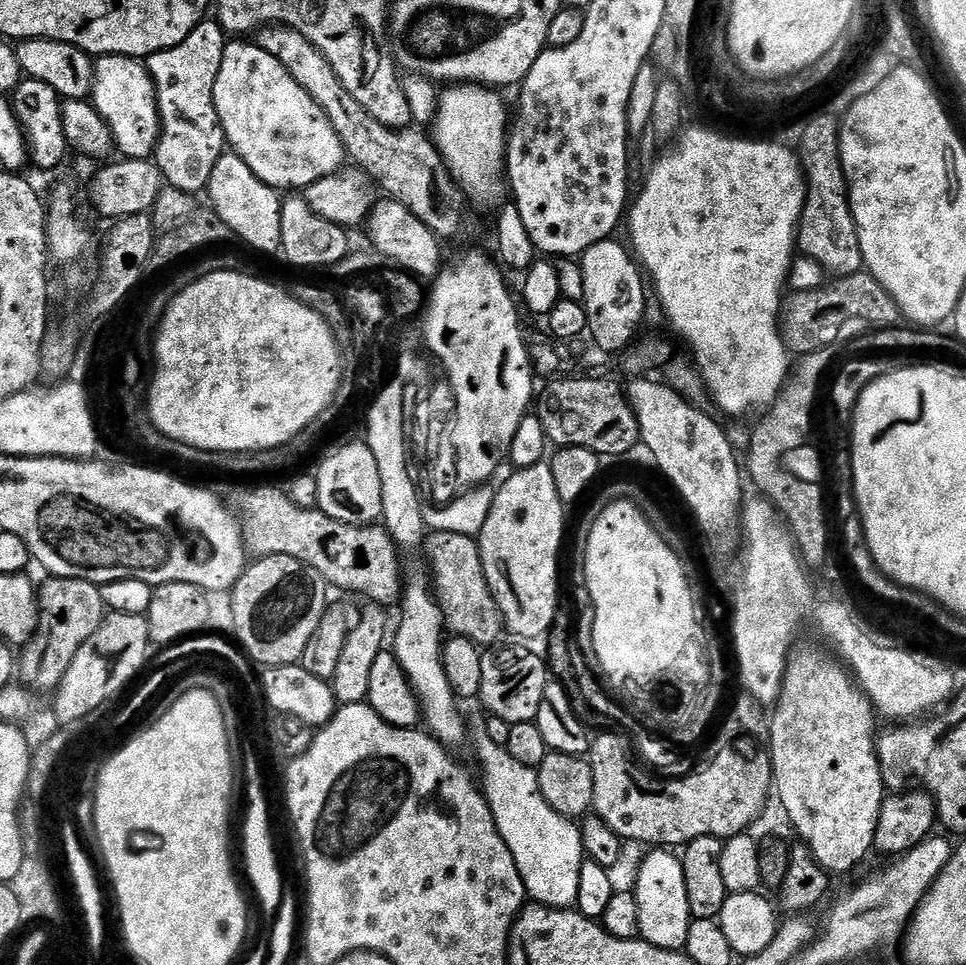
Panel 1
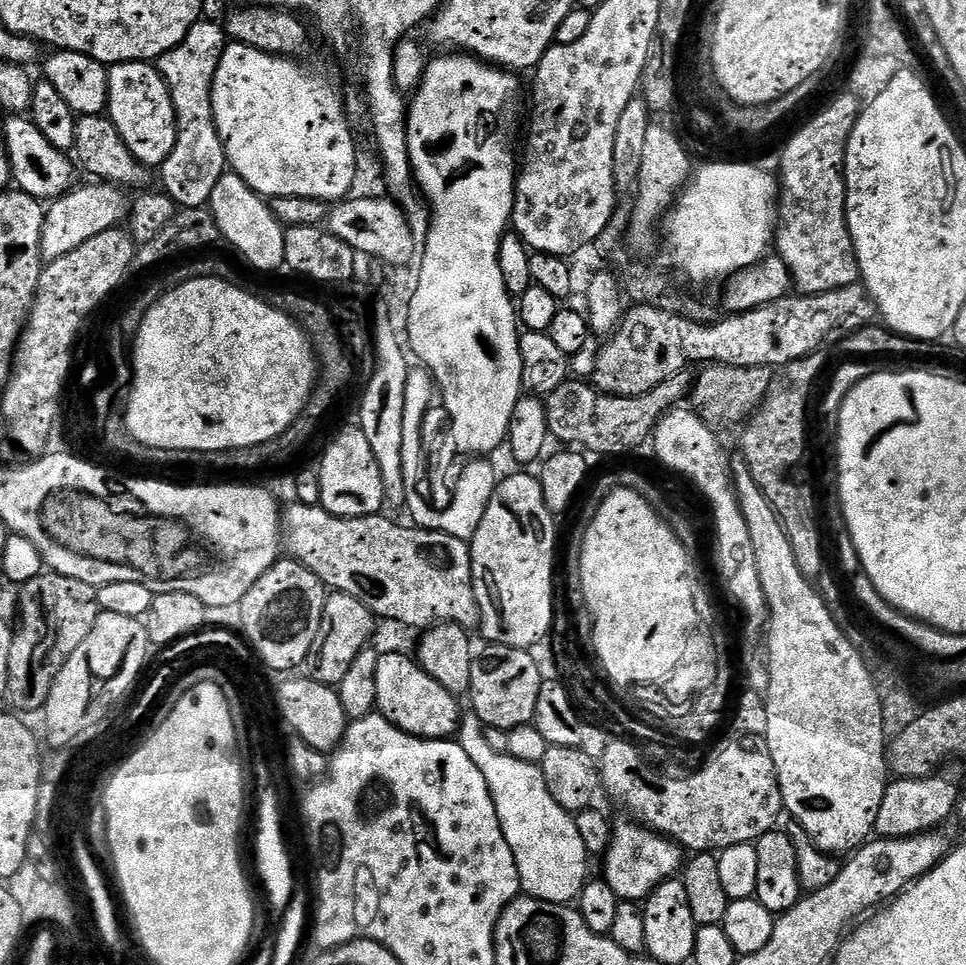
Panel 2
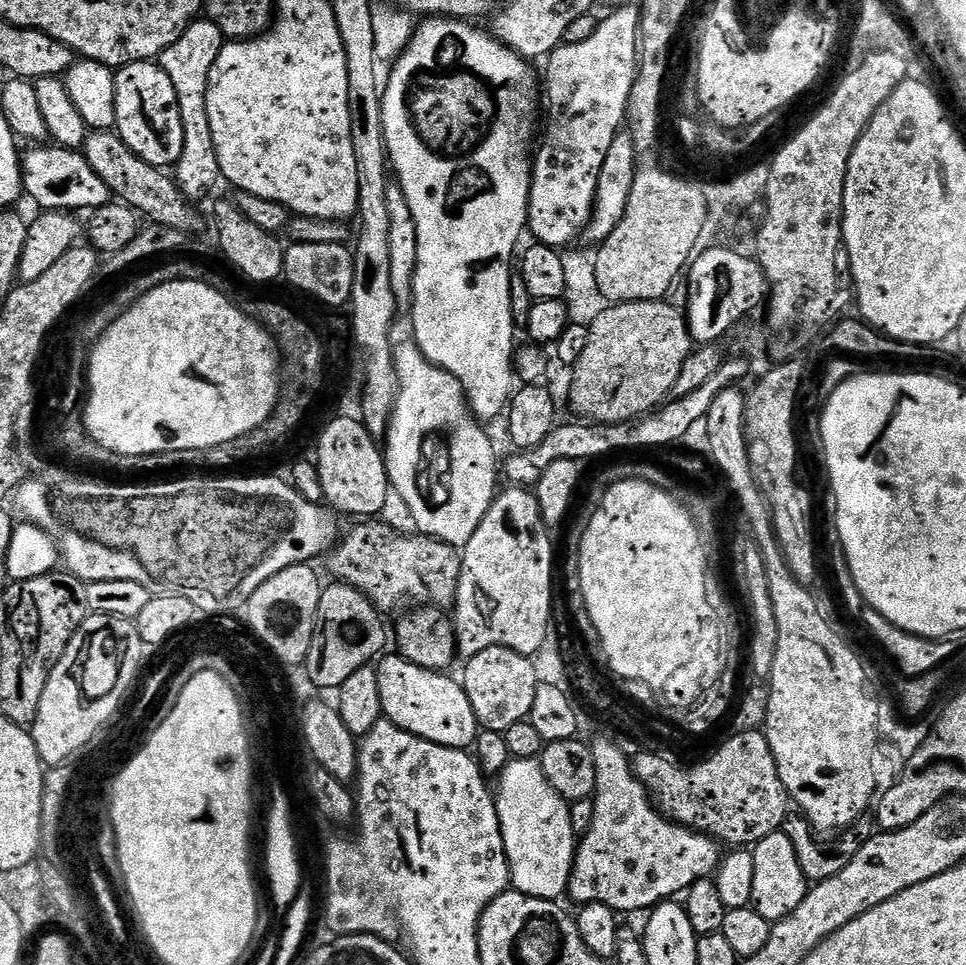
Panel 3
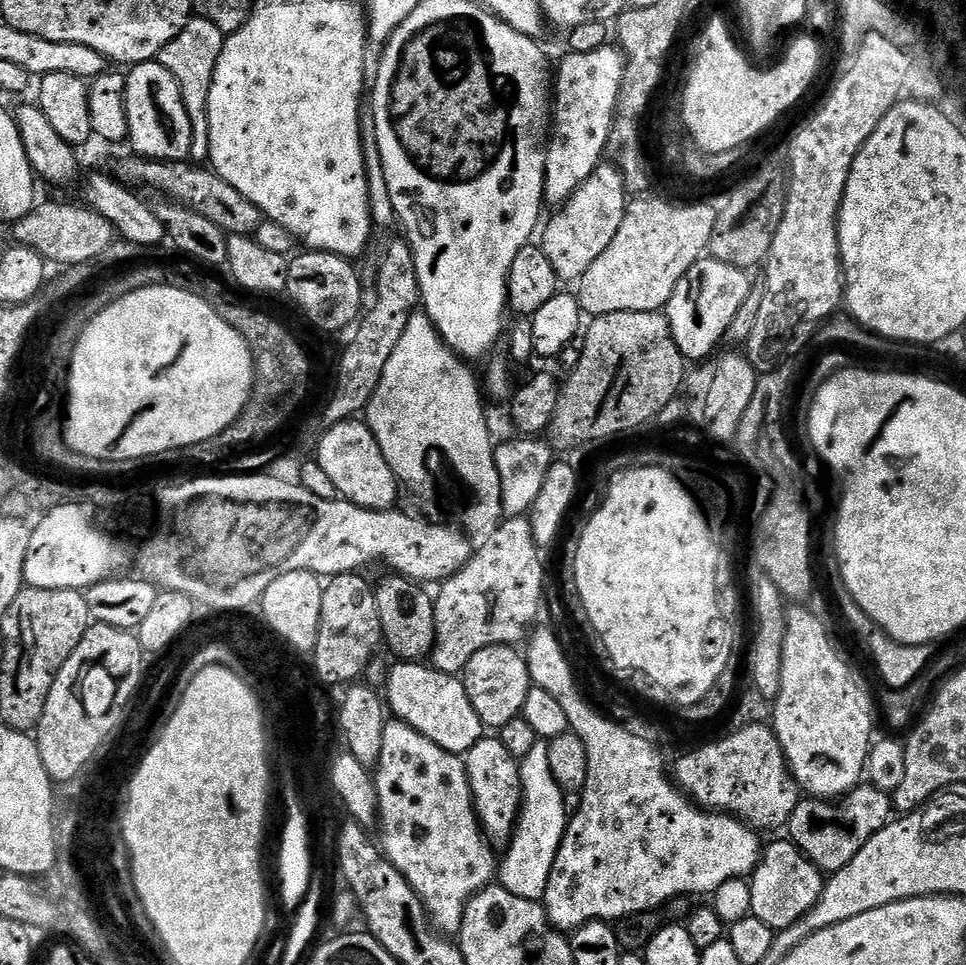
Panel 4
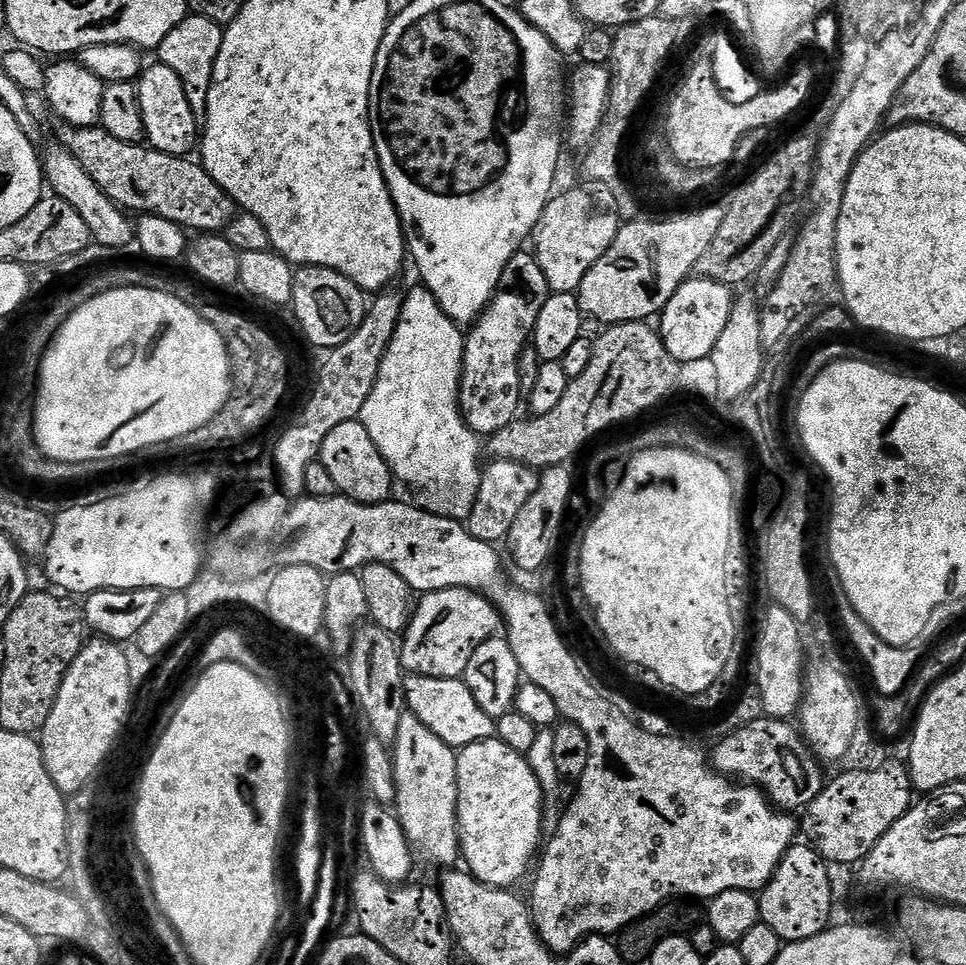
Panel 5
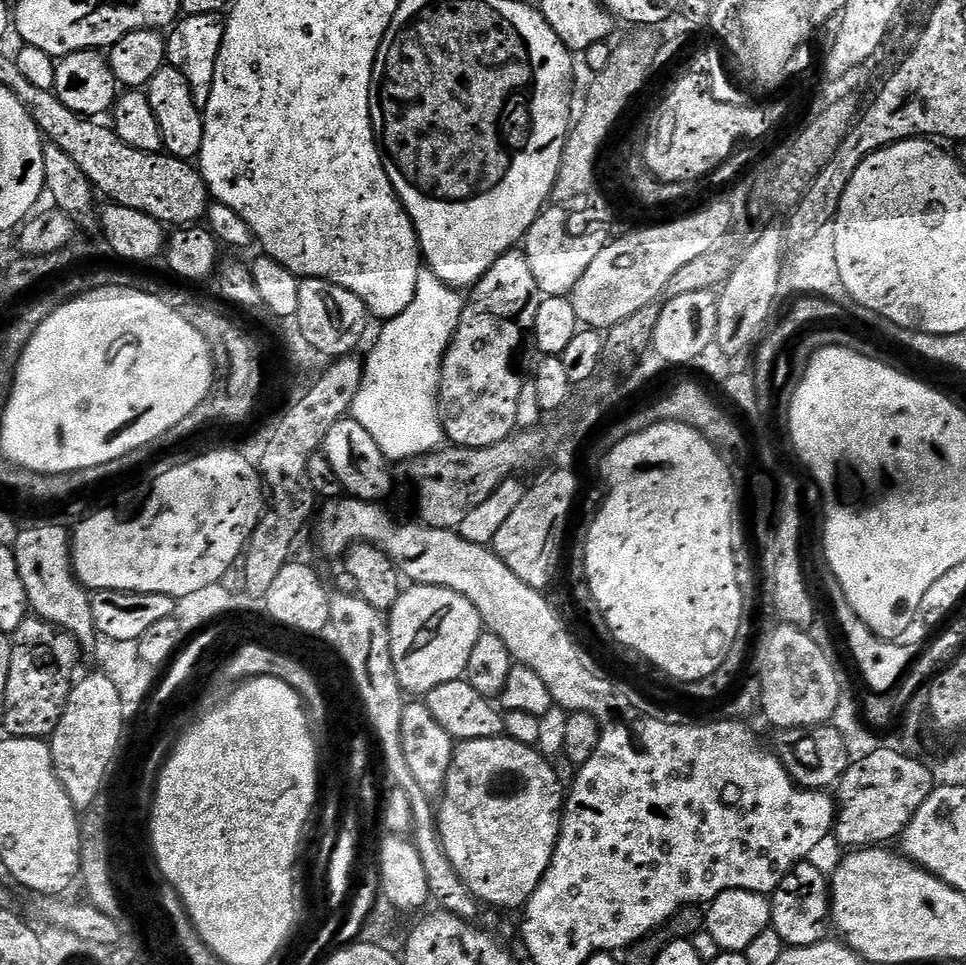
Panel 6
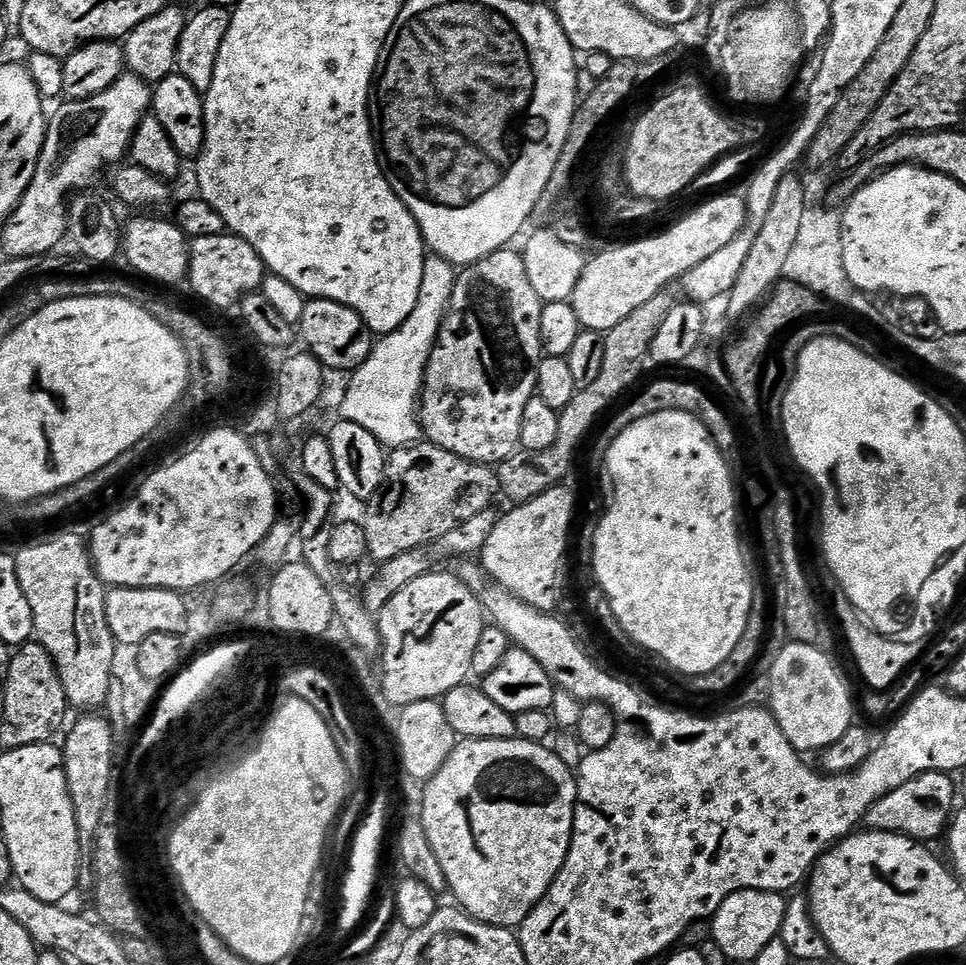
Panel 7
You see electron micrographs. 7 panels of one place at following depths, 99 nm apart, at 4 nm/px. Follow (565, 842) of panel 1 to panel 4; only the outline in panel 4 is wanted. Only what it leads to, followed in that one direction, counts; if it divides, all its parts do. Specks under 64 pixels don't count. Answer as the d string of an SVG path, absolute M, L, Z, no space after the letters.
M538 742L530 754L519 761L522 805L516 831L510 841L512 849L508 857L503 857L498 870L499 887L518 894L527 900L543 901L548 883L552 880L552 871L558 858L558 852L564 842L564 832L568 828L569 814L563 805L565 791L554 782L550 774L550 754L548 745Z

